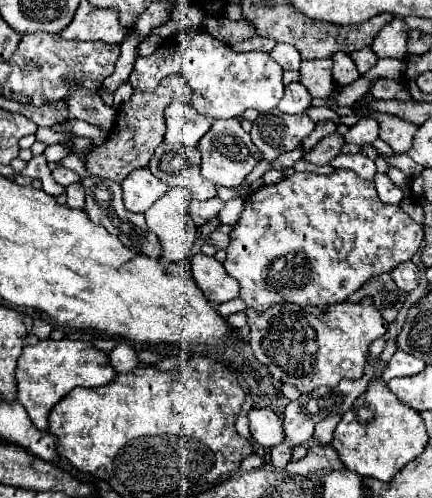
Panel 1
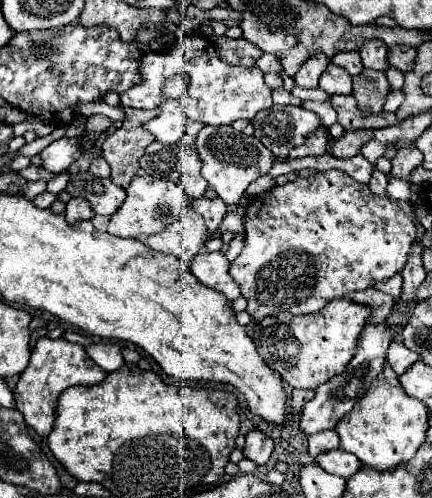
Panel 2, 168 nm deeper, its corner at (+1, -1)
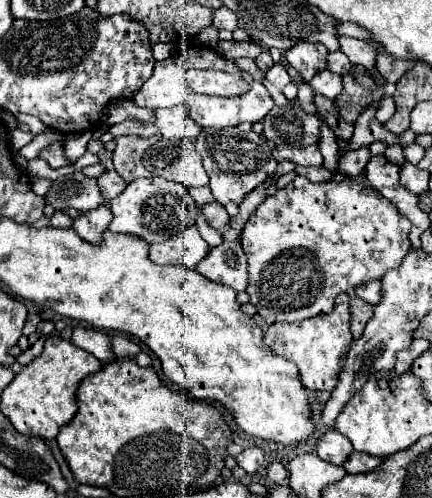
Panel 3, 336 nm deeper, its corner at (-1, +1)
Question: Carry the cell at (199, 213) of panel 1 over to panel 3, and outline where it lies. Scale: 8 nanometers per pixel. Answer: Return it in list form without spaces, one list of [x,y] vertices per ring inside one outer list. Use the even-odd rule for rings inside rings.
[[[219,203],[203,205],[203,207],[201,207],[201,213],[207,217],[209,225],[211,225],[213,229],[217,229],[217,231],[223,231],[223,229],[229,225],[229,215],[227,215],[225,207],[219,205]]]

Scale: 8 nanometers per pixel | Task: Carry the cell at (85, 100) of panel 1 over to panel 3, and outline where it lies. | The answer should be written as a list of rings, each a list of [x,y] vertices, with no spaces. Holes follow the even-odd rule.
[[[107,171],[105,175],[99,177],[99,187],[101,187],[101,195],[103,195],[105,203],[109,203],[111,199],[119,197],[127,185],[125,185],[125,181],[121,181],[121,177],[115,171]]]

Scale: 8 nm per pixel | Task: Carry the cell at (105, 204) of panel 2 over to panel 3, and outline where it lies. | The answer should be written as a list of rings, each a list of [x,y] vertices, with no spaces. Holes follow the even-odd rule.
[[[75,171],[71,175],[53,181],[43,199],[45,205],[51,205],[55,211],[65,209],[89,211],[99,205],[99,185],[97,179],[87,177],[81,171]]]

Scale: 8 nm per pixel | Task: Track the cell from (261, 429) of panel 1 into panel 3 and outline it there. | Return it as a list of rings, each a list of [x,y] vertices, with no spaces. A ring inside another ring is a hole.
[[[257,445],[245,449],[241,455],[237,455],[237,465],[243,467],[249,475],[253,475],[263,465],[263,451]]]

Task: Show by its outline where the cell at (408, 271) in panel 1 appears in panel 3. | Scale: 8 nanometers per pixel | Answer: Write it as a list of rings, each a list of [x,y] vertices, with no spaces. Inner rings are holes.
[[[369,281],[367,285],[359,285],[355,287],[355,295],[363,301],[367,301],[369,305],[377,305],[379,297],[381,297],[381,281]]]

